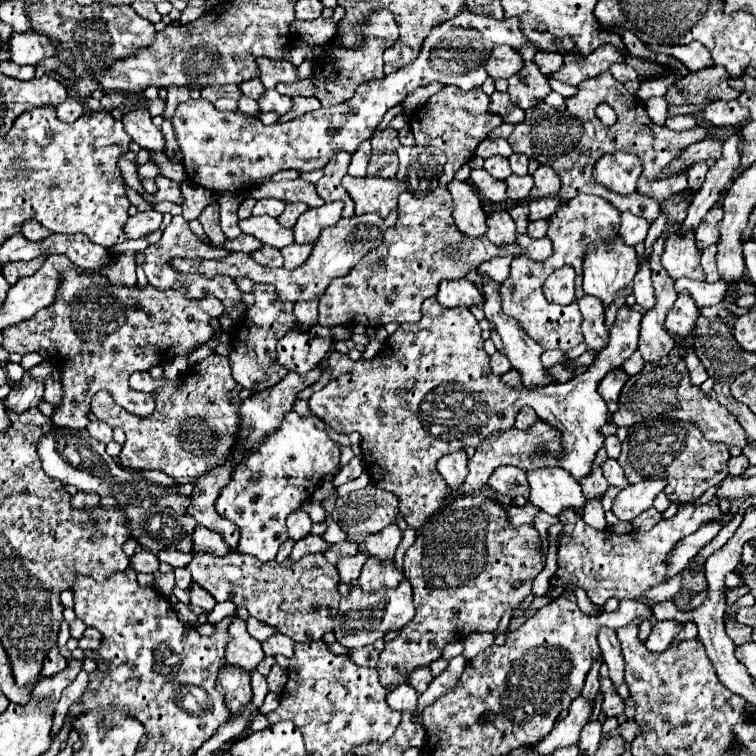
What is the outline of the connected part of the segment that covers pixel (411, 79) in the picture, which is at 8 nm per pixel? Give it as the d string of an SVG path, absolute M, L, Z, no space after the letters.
M461 12L453 20L431 28L431 34L425 38L425 44L421 46L421 52L413 64L407 64L405 68L399 68L381 80L369 80L361 84L351 100L345 100L333 108L307 112L283 124L265 126L259 118L247 116L239 108L233 112L219 112L203 98L189 98L177 106L173 116L173 128L183 152L187 180L211 192L241 192L267 182L279 170L293 168L299 172L311 172L325 168L335 152L347 150L353 154L363 140L371 138L383 114L397 106L415 88L431 82L453 84L461 90L477 88L487 78L485 60L489 60L489 52L495 44L509 44L511 48L521 48L523 44L535 46L525 32L521 32L519 22L521 20L517 18L495 20L489 16L477 16L473 12Z

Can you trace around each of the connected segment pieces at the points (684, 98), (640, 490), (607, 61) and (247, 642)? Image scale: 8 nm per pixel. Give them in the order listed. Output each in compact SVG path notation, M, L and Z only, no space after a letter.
M721 66L689 72L667 88L665 100L669 104L703 104L705 100L735 100L739 90L729 86L729 76Z
M645 480L629 484L613 500L613 514L623 522L633 522L641 512L653 506L653 498L665 488L663 480Z
M610 44L601 45L589 56L565 54L565 64L561 70L551 74L553 78L565 82L565 84L579 84L587 78L593 78L608 71L615 63L621 63L625 59L621 51Z
M241 618L233 620L233 624L229 626L229 634L231 634L231 642L225 648L227 664L245 668L245 672L253 672L265 656L261 650L261 642L247 632L245 620Z

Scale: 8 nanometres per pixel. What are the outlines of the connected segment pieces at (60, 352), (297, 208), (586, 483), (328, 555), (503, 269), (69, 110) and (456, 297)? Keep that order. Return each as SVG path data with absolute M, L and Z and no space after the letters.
M65 270L61 274L61 288L57 292L55 304L49 308L43 308L37 312L31 320L23 320L21 324L13 324L9 328L3 328L3 348L9 354L27 354L27 352L39 352L41 348L51 356L55 362L55 368L61 372L61 386L63 396L61 402L53 408L51 420L55 428L71 428L71 430L83 430L89 420L89 404L91 398L99 390L107 390L117 404L121 404L127 412L147 416L155 408L155 400L151 394L133 392L127 386L127 380L137 370L151 370L157 364L165 364L173 360L175 356L191 354L191 350L207 342L215 330L211 326L213 318L219 318L223 314L223 304L215 296L205 296L201 300L193 300L185 296L185 290L157 290L153 286L145 288L125 288L125 286L113 286L105 276L101 274L89 274L89 272L75 272Z
M287 204L285 206L285 210L283 210L283 214L277 218L283 226L287 226L287 228L293 228L295 226L295 222L297 222L297 218L303 214L303 212L307 212L309 210L309 206L307 204Z
M593 464L593 472L589 472L589 476L585 476L585 480L581 480L579 484L581 484L587 500L593 500L595 496L603 496L605 490L609 488L609 484L607 484L607 480L603 478L601 468L599 468L597 464Z
M345 540L333 545L331 550L327 550L324 553L325 558L331 564L337 564L339 558L345 558L345 556L355 556L359 552L359 546L355 542L349 542Z
M513 256L491 258L491 260L487 260L487 262L483 262L483 264L479 266L479 272L483 272L483 274L489 272L489 276L493 276L493 280L495 280L497 284L501 284L501 282L509 276L509 264L511 264L511 260L513 260Z
M69 97L65 102L56 107L56 115L59 120L71 123L84 114L83 105L74 98Z
M445 280L439 284L439 292L437 292L437 302L443 308L455 308L455 306L475 306L475 304L483 304L483 296L479 292L479 288L465 280Z

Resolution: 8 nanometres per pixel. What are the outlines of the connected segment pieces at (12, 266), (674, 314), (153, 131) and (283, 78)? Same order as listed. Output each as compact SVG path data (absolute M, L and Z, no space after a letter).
M41 258L29 260L29 262L9 262L9 264L5 264L5 268L3 268L3 276L7 278L9 284L15 284L19 278L35 274L35 272L41 268L43 262L45 262L45 260L41 260Z
M683 292L677 296L663 326L669 334L677 334L681 338L687 338L693 334L697 318L699 318L699 310L697 310L695 302L691 300L691 296L687 292Z
M135 108L123 116L125 132L145 150L163 150L165 136L163 132L151 122L151 114L147 108Z
M257 58L257 64L259 64L259 70L261 70L261 82L263 86L269 90L269 88L275 88L279 82L283 84L293 84L297 80L301 80L297 76L297 66L287 62L287 60L269 60L269 58Z

